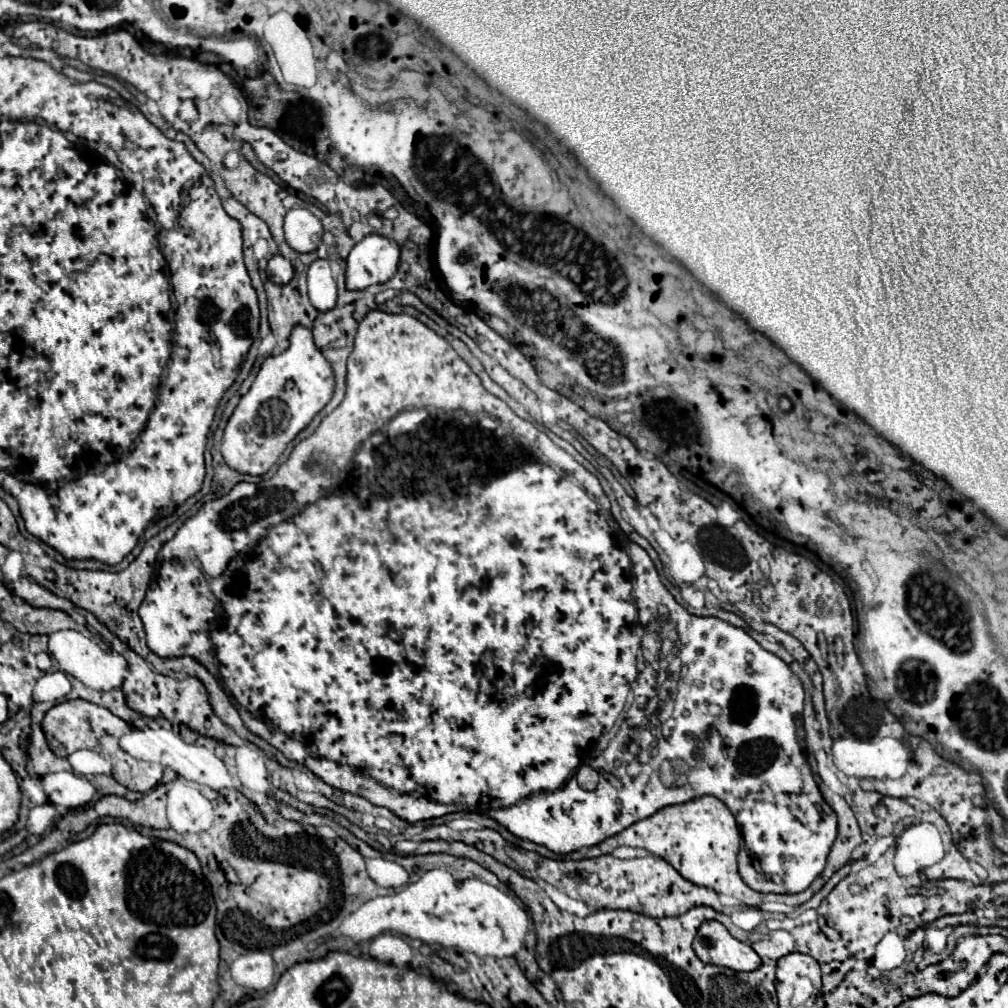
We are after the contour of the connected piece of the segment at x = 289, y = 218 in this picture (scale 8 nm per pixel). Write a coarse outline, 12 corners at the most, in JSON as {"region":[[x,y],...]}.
{"region":[[302,207],[284,217],[286,243],[316,251],[324,235],[318,217]]}

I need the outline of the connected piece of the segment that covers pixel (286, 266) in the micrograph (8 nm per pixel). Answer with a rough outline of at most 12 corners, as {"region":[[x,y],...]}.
{"region":[[282,255],[268,261],[268,277],[286,285],[294,277],[294,267]]}

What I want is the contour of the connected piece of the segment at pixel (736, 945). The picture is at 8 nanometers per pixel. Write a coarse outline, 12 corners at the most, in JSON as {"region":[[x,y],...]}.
{"region":[[704,921],[692,947],[700,961],[732,971],[762,963],[718,921]]}

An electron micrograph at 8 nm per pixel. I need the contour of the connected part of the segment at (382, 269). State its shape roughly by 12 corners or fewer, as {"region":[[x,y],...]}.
{"region":[[382,235],[354,245],[346,287],[368,289],[394,277],[400,249]]}

